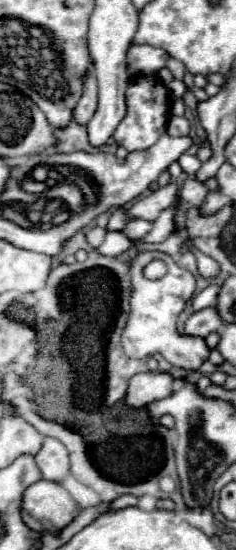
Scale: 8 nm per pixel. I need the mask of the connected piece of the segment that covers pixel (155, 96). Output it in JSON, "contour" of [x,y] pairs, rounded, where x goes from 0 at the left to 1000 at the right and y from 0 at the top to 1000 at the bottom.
{"contour":[[[555,80],[538,95],[538,127],[547,127],[547,156],[538,156],[538,211],[487,236],[487,258],[530,265],[547,276],[614,273],[674,255],[699,240],[708,211],[716,211],[716,164],[665,145],[665,127],[682,127],[708,113],[716,98],[691,87]]]}

